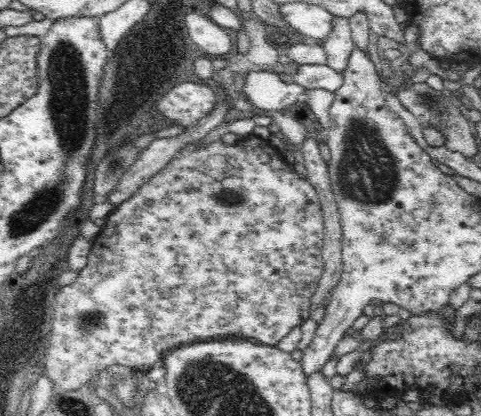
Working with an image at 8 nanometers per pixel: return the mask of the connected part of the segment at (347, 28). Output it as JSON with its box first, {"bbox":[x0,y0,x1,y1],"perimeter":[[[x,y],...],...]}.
{"bbox":[319,17,357,72],"perimeter":[[[335,17],[333,29],[322,42],[319,42],[319,45],[327,52],[329,66],[338,72],[344,72],[352,51],[357,48],[349,19]]]}

